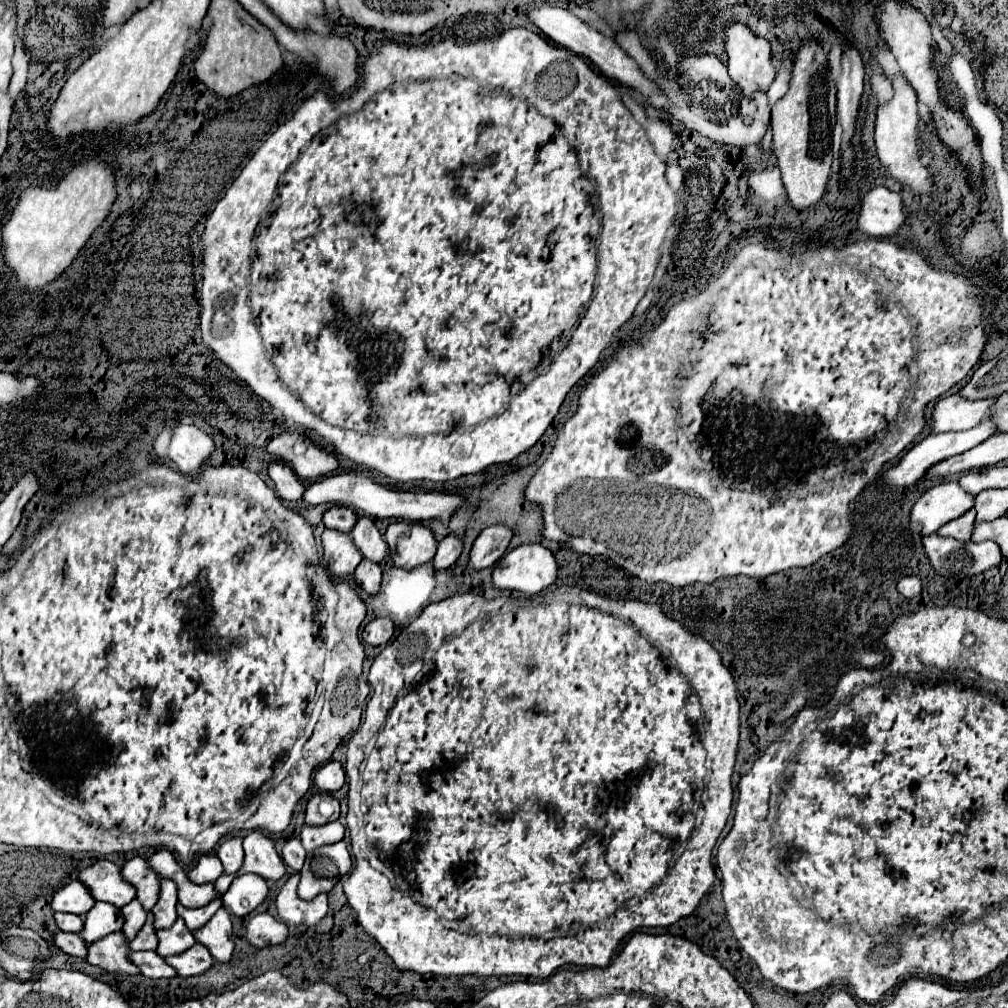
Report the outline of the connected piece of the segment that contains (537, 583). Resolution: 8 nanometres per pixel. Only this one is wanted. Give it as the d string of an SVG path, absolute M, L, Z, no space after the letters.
M540 543L518 545L494 567L492 579L498 589L536 595L556 581L558 563L550 549Z

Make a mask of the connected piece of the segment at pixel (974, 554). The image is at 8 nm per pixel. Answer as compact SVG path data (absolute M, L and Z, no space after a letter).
M932 533L924 537L924 551L942 577L970 577L996 567L1002 561L1000 547L994 541L962 543L952 537Z

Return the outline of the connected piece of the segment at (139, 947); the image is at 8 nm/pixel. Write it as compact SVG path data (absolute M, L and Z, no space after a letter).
M152 915L148 917L148 921L144 923L144 927L140 929L140 933L130 941L130 951L154 951L156 945L158 945L158 939L156 939L156 929L152 927Z

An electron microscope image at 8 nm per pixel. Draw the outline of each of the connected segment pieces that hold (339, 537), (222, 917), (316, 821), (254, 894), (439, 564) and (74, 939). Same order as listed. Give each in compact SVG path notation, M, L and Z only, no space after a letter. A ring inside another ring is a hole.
M326 529L322 533L322 547L324 547L324 563L328 571L334 577L350 579L356 565L362 561L362 553L356 549L352 537L336 529Z
M218 911L216 915L212 915L212 919L202 927L196 929L194 939L204 945L210 955L220 961L220 963L228 963L234 951L234 941L232 941L232 921L228 911Z
M318 793L314 795L310 801L308 801L308 809L306 809L306 823L308 825L326 825L330 821L338 821L338 815L340 815L340 803L336 797L332 797L330 793ZM320 801L328 801L332 807L334 807L334 813L330 817L324 817L320 815L318 811L318 805Z
M240 875L224 893L224 907L238 917L246 917L254 911L268 895L268 885L260 875Z
M456 535L444 537L438 543L438 551L434 557L434 569L448 569L452 563L456 563L462 549L464 549L464 543L460 537L456 537Z
M58 931L58 933L54 935L54 947L58 947L62 953L72 955L72 957L80 957L80 959L86 957L86 943L84 943L82 937L76 935L76 933Z

